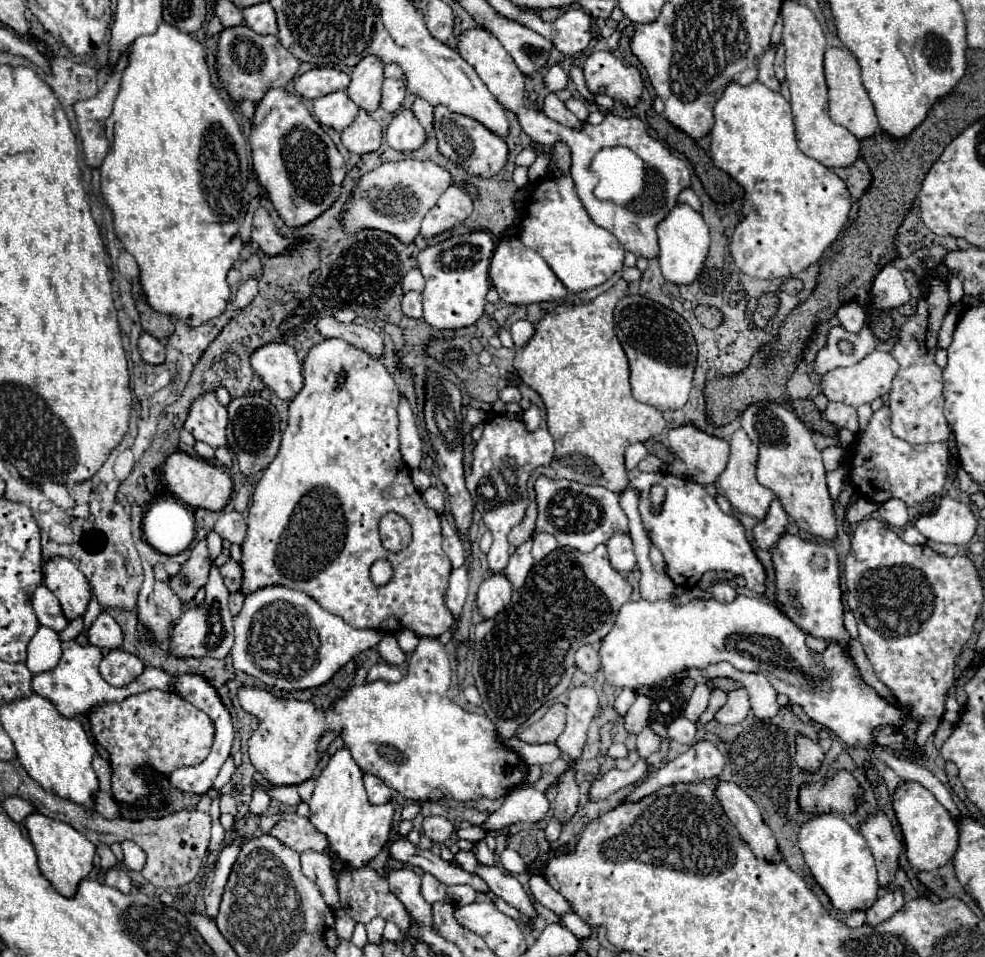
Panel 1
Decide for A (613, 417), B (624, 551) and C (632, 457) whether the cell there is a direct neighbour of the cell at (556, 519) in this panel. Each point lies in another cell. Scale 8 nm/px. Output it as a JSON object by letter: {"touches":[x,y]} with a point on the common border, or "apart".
{"A":{"touches":[579,483]},"B":{"touches":[617,532]},"C":"apart"}

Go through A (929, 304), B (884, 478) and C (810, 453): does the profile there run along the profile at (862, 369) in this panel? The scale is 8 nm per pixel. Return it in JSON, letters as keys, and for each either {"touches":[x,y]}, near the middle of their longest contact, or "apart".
{"A":{"touches":[895,375]},"B":{"touches":[843,403]},"C":"apart"}

